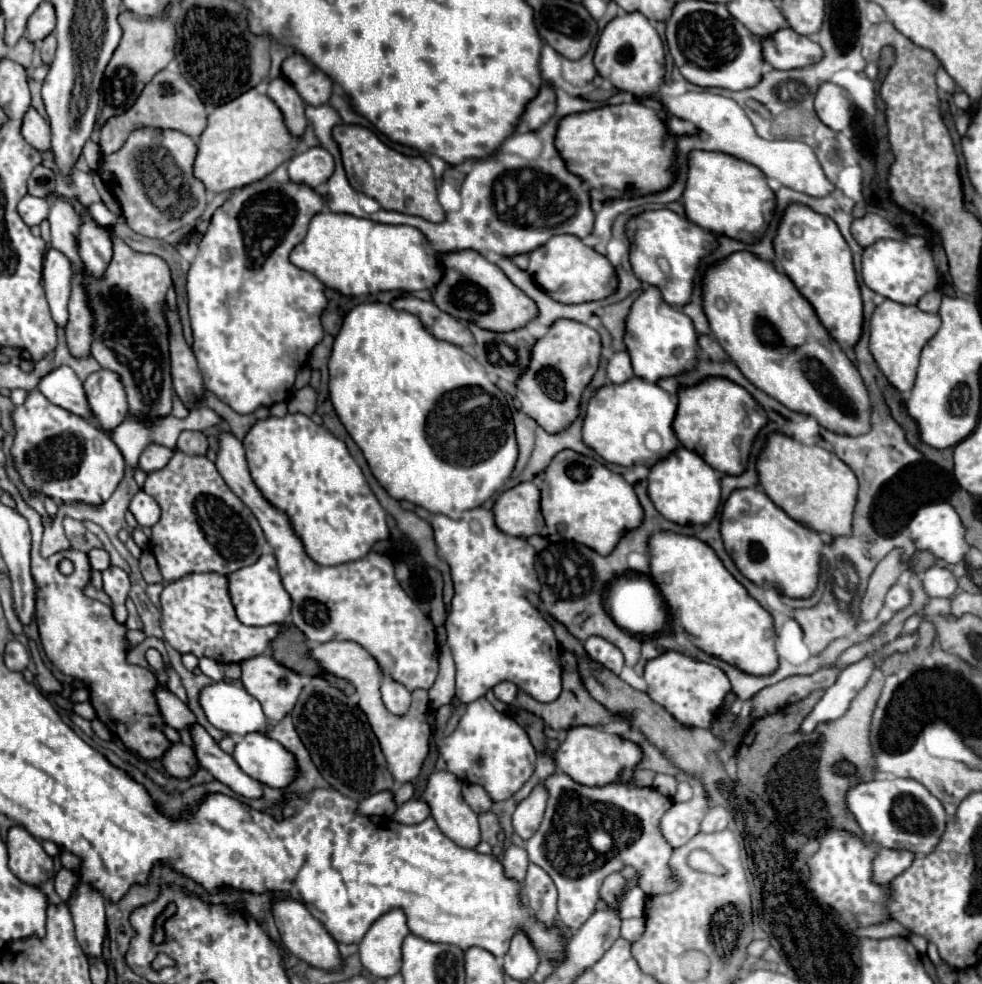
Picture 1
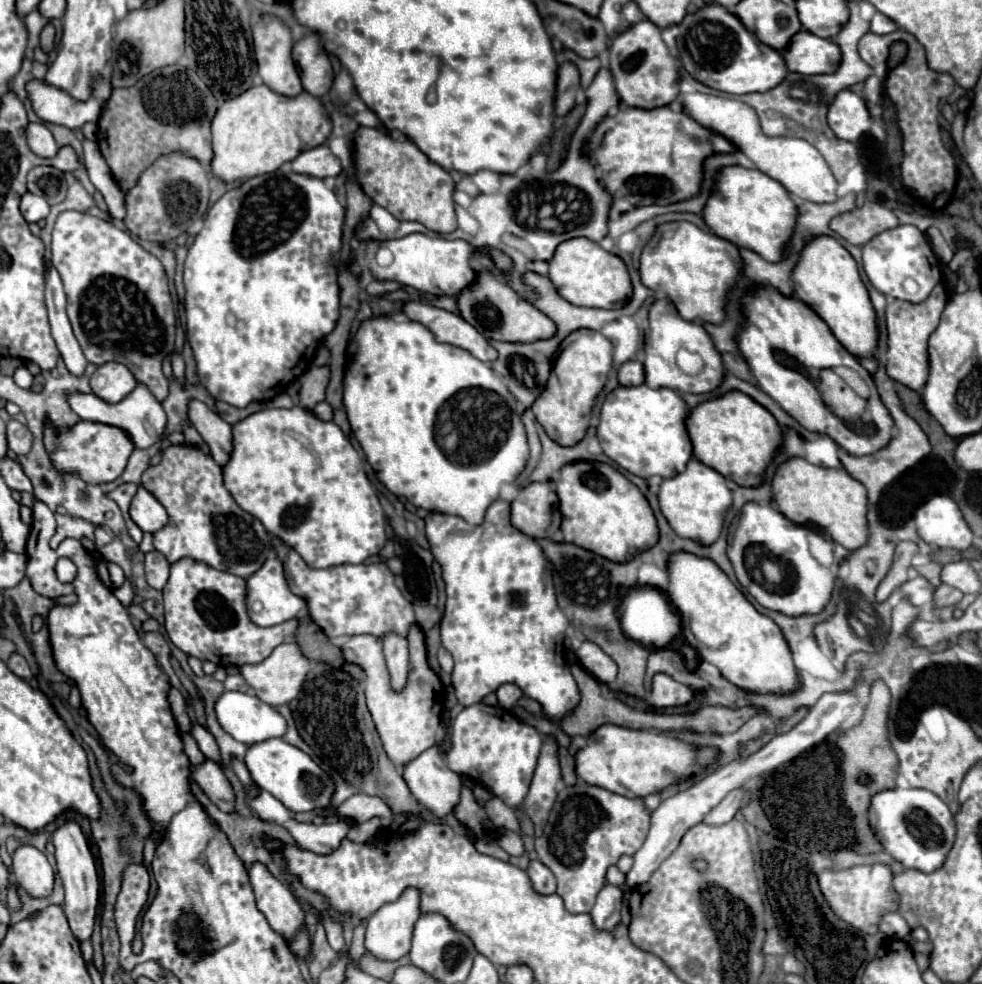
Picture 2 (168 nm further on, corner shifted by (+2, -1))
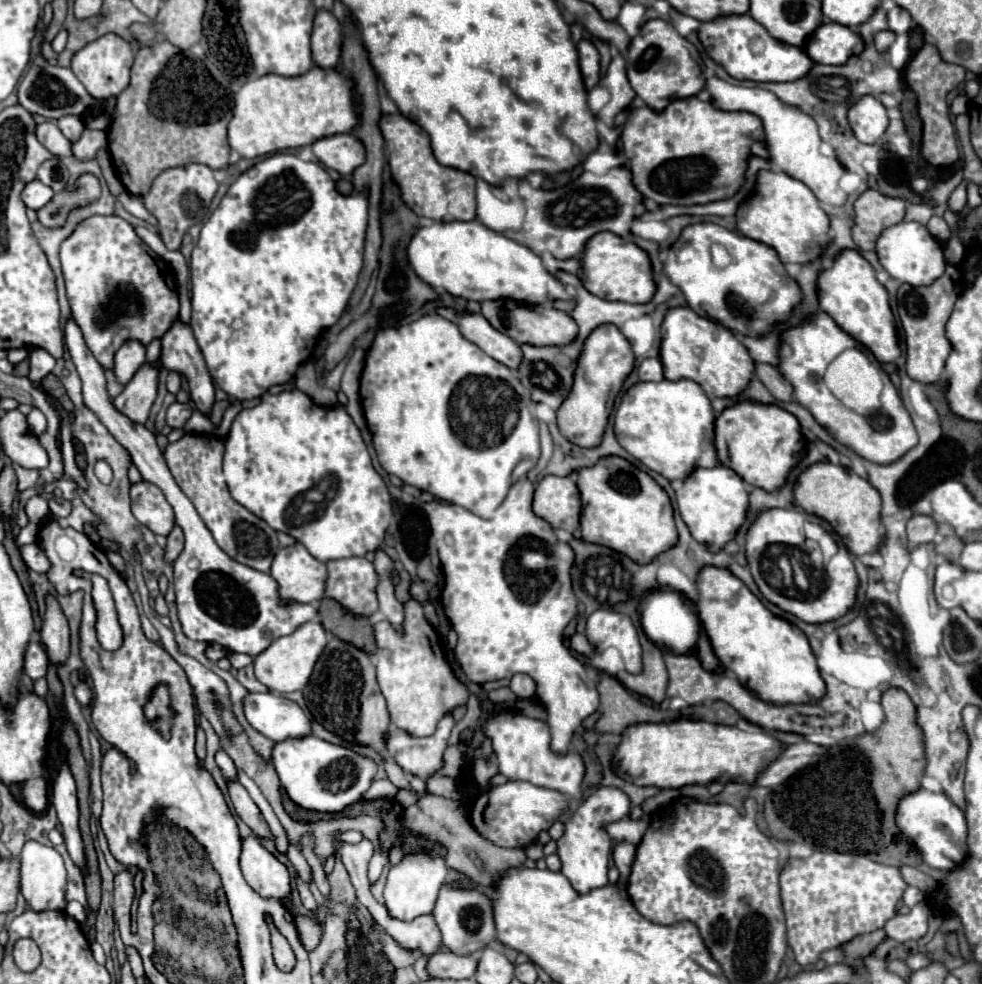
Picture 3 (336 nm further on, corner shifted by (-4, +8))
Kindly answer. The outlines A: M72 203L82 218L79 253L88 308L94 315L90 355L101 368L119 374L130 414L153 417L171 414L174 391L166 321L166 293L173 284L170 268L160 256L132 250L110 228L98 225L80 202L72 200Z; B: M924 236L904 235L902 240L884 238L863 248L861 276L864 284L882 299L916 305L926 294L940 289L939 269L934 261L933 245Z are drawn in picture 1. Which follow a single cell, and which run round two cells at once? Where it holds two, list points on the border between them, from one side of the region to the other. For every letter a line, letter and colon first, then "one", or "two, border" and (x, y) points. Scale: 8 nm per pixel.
A: two, border (112, 234), (110, 239), (110, 259), (101, 274), (94, 276), (87, 271), (83, 271)
B: one

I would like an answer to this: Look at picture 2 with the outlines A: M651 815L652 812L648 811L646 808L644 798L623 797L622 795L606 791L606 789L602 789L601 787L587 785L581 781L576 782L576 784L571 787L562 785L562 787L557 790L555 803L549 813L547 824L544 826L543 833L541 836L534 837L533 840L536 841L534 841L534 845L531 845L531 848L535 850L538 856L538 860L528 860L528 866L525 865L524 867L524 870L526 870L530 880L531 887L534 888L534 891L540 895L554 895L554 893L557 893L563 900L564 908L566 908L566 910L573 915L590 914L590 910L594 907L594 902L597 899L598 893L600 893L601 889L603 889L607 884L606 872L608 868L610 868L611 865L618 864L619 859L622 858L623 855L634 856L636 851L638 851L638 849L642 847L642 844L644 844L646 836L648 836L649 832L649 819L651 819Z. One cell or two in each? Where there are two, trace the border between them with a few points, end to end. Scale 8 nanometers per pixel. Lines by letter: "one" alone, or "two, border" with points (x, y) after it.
A: two, border (538, 860), (553, 875), (556, 881), (556, 892)

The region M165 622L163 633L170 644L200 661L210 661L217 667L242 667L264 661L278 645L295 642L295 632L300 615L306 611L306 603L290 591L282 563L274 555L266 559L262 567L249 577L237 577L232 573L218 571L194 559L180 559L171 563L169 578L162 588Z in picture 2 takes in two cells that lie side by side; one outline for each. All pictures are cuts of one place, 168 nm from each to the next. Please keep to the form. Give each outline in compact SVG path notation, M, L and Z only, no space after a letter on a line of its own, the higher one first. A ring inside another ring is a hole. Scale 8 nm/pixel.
M274 555L266 559L258 571L245 577L245 583L247 615L255 625L272 627L289 619L299 618L306 611L304 599L290 591L288 584L286 584L286 578L284 578L282 563Z
M189 558L171 563L168 582L162 588L161 593L163 594L165 618L162 628L164 635L170 644L186 653L187 656L195 657L200 661L210 661L217 667L226 668L230 665L242 667L242 665L264 661L282 643L295 642L297 618L289 619L272 627L255 625L247 615L245 578L218 571L205 563Z

